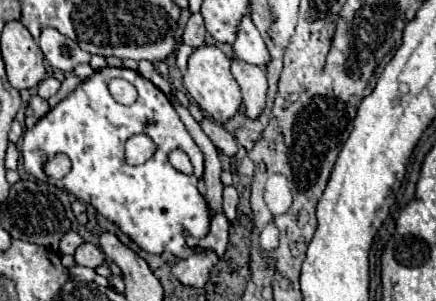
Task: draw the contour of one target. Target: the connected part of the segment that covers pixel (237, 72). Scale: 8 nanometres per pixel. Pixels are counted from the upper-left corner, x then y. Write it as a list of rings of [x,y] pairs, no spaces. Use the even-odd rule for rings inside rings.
[[[232,59],[230,71],[232,71],[236,83],[242,89],[246,115],[248,117],[258,117],[260,111],[264,109],[266,89],[268,89],[264,71],[260,67],[256,67],[256,65],[250,65],[250,63],[242,61],[242,59]]]

